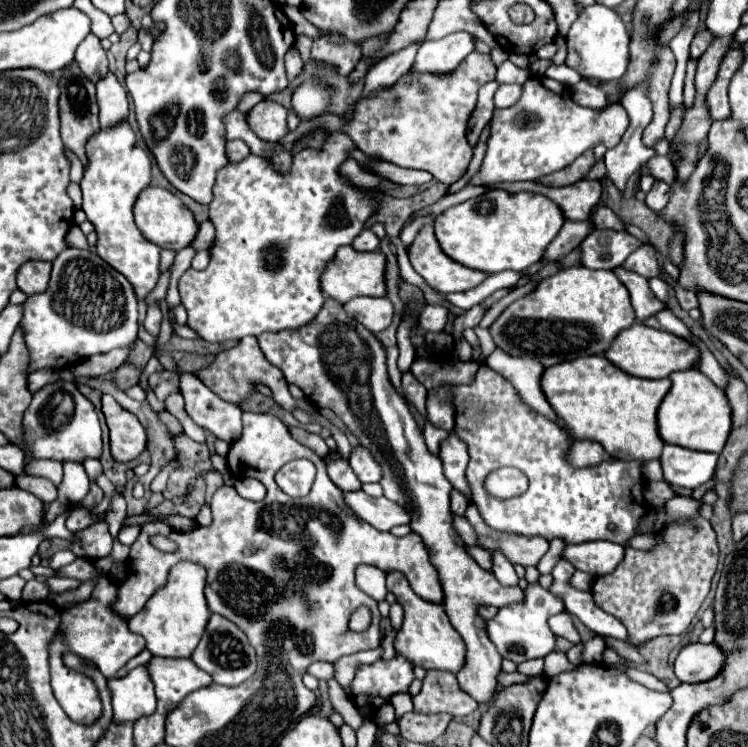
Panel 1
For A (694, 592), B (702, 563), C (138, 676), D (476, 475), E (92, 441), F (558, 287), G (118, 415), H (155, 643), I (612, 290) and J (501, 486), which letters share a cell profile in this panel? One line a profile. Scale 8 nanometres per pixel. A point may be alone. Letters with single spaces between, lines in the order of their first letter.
A B
C
D
E
F I
G
H
J

